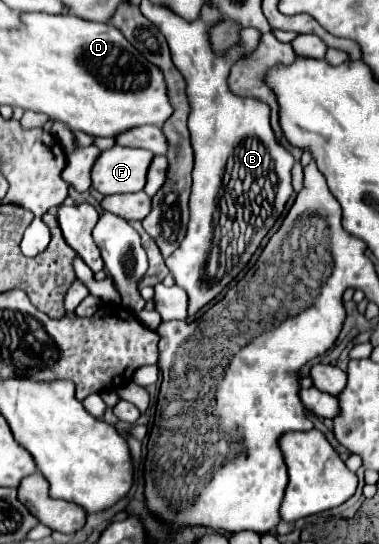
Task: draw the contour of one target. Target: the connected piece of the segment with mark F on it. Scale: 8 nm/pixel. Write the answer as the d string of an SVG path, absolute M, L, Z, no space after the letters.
M120 145L102 151L92 167L92 187L102 195L142 191L150 157L154 155L146 149Z

